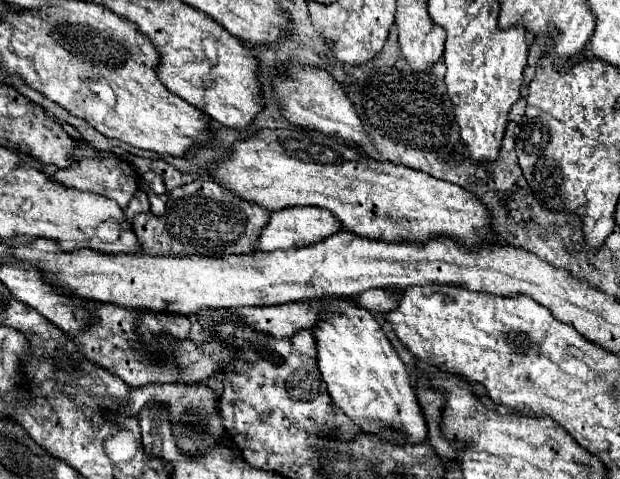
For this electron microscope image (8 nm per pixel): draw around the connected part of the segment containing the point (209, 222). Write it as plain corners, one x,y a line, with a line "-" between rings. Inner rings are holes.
193,180
189,184
183,184
179,188
175,188
169,194
169,202
167,208
163,212
163,216
155,216
151,212
143,212
139,216
135,216
135,220
131,220
133,230
141,242
141,248
155,256
229,256
229,254
251,254
257,248
255,240
259,240
259,232
263,230
263,226
267,224
271,216
271,210
251,204
239,196
231,196
227,192
227,188
219,188
219,184
215,184
213,180

